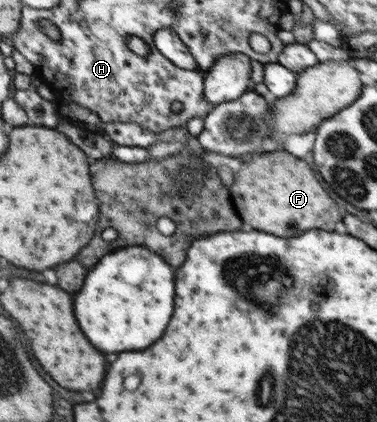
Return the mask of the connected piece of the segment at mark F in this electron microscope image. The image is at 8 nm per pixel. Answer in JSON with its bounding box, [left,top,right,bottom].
[229,150,342,236]

